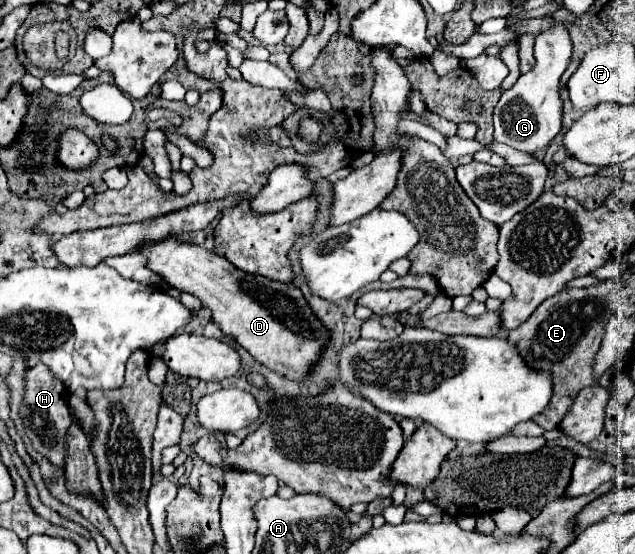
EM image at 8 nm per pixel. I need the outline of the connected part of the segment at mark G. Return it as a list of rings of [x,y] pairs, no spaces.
[[[552,24],[546,32],[536,36],[534,44],[534,68],[522,74],[518,82],[504,90],[494,108],[494,140],[518,148],[528,154],[546,150],[556,134],[562,130],[562,98],[560,76],[564,74],[572,56],[572,40],[564,24]]]

